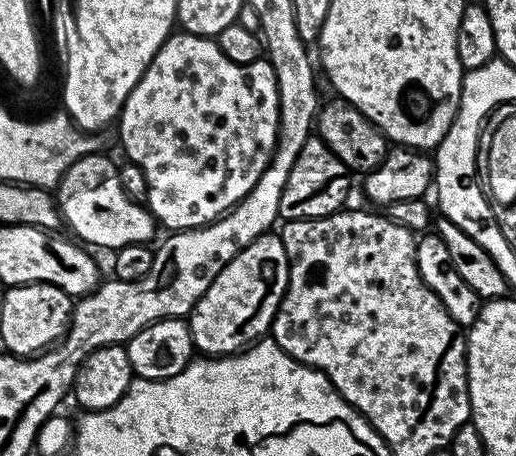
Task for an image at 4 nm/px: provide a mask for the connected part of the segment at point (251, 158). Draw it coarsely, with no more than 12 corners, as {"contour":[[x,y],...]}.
{"contour":[[174,31],[119,114],[165,231],[259,183],[268,60]]}

